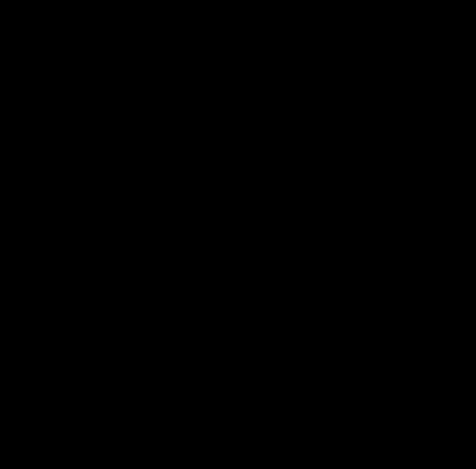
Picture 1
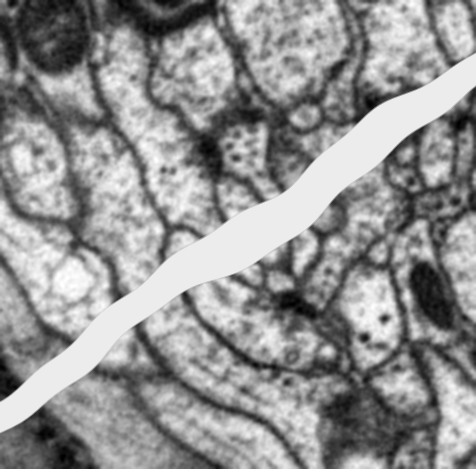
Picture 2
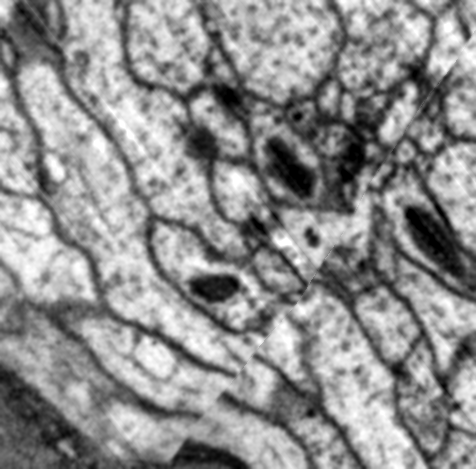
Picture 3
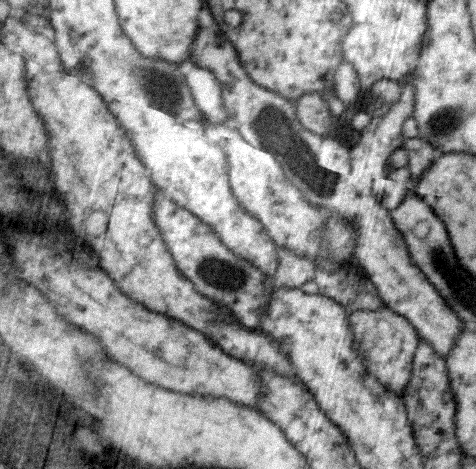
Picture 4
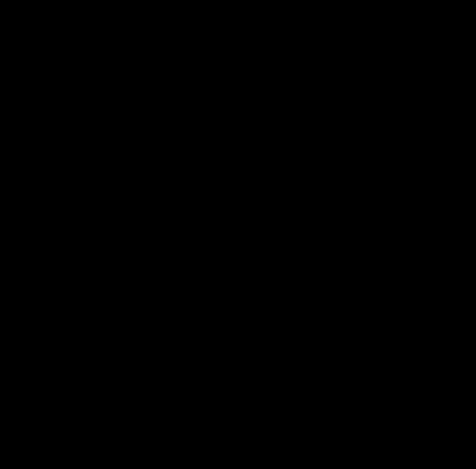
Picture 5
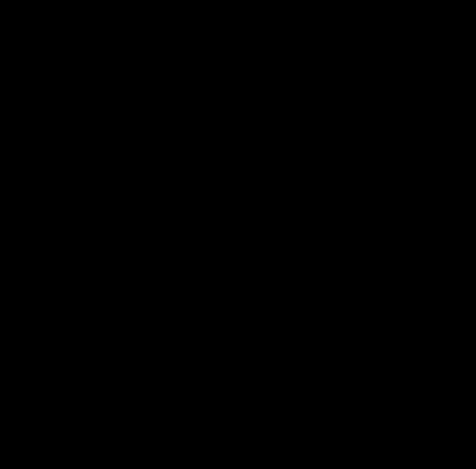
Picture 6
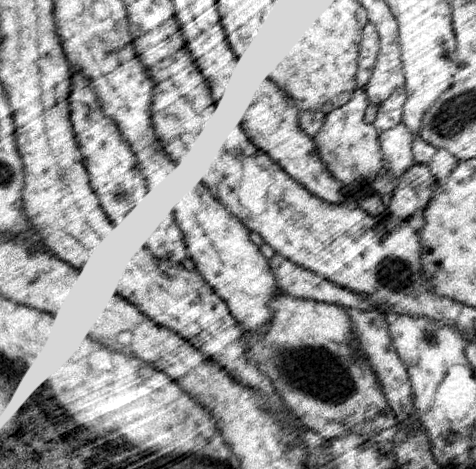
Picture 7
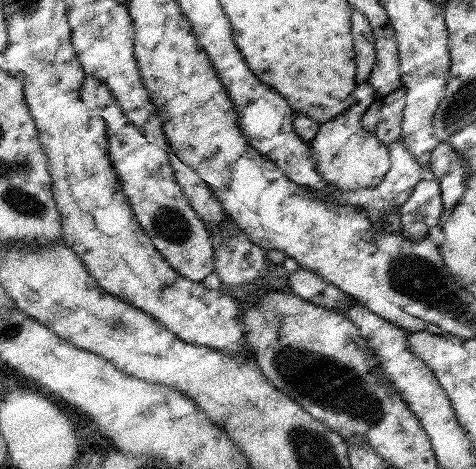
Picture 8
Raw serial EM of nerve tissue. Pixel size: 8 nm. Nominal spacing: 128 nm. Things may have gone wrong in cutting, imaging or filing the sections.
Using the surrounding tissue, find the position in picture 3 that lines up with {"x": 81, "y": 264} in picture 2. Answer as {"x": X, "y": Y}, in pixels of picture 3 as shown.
{"x": 71, "y": 257}

